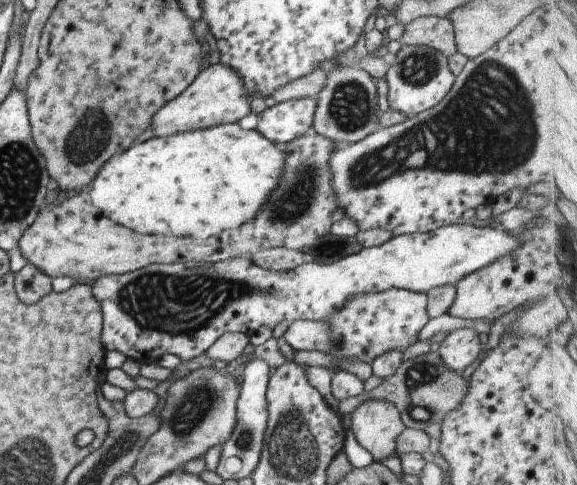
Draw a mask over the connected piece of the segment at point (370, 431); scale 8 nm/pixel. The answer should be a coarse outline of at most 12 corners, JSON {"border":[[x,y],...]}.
{"border":[[387,401],[360,403],[351,432],[374,462],[406,429]]}

